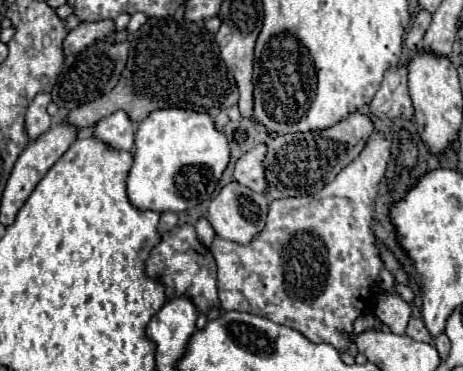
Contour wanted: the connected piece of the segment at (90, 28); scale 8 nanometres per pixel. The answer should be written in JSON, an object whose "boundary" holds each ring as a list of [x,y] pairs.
{"boundary":[[[99,20],[99,22],[81,22],[75,30],[71,30],[63,42],[65,54],[77,54],[79,50],[87,48],[95,40],[103,40],[107,34],[115,30],[113,20]]]}

